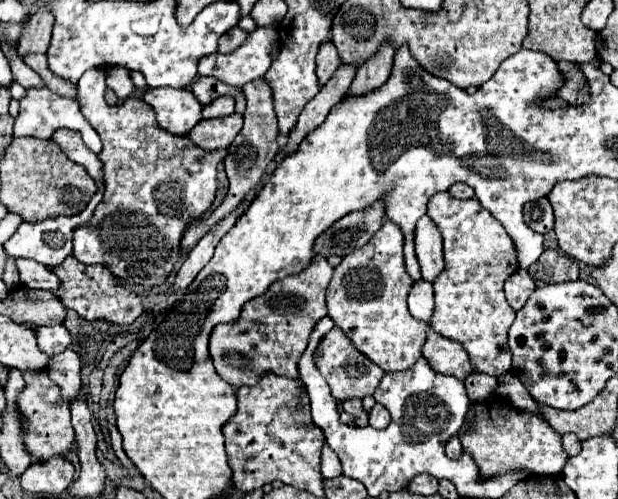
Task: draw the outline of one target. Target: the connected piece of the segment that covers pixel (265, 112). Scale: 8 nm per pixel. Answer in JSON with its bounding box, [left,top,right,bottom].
[179,79,279,255]

